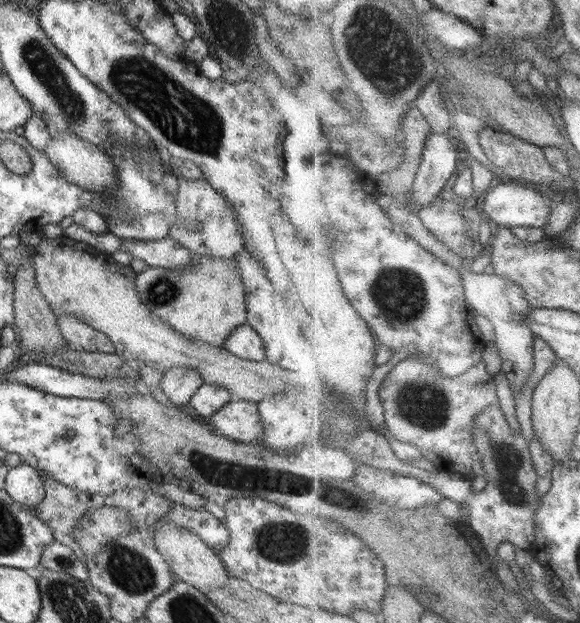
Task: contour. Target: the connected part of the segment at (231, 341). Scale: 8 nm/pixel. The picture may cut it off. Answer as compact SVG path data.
M246 322L229 334L224 348L243 360L265 361L265 344L259 334Z

